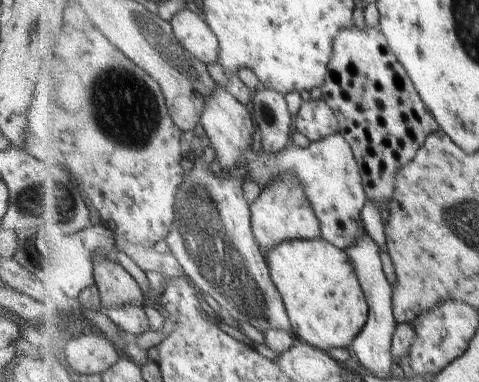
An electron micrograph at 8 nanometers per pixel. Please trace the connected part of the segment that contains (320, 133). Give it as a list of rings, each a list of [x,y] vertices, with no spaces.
[[[310,98],[302,102],[302,107],[295,116],[295,130],[314,143],[339,133],[340,122],[325,99]]]

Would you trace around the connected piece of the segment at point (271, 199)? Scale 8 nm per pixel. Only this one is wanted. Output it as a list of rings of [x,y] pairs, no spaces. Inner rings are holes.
[[[283,175],[282,179],[275,179],[263,188],[259,200],[251,206],[252,229],[257,242],[266,253],[271,247],[291,239],[321,239],[323,236],[322,224],[312,207],[299,179],[293,175]]]

